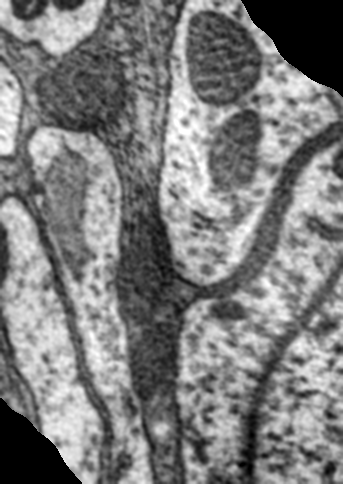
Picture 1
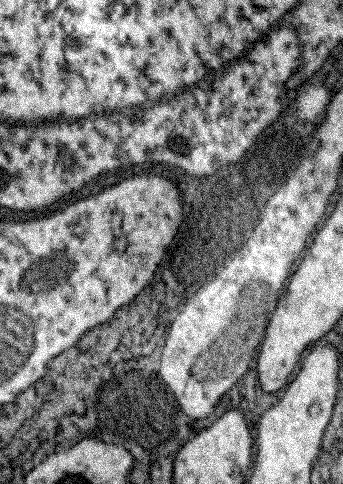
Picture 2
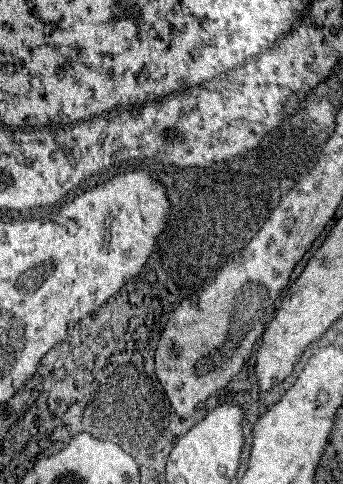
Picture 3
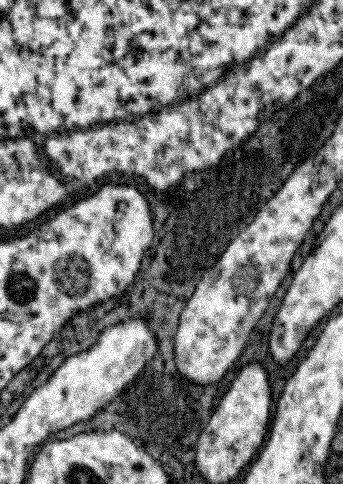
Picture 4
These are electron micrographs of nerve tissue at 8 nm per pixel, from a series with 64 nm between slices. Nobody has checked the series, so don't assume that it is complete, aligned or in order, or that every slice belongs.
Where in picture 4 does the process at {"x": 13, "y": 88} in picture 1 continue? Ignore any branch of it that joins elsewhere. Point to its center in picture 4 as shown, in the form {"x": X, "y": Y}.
{"x": 236, "y": 431}

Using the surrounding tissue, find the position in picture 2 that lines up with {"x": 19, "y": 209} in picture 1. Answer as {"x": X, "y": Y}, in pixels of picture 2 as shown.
{"x": 261, "y": 380}

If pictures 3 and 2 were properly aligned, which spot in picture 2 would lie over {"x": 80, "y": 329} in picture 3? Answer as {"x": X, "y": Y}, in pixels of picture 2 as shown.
{"x": 86, "y": 333}

